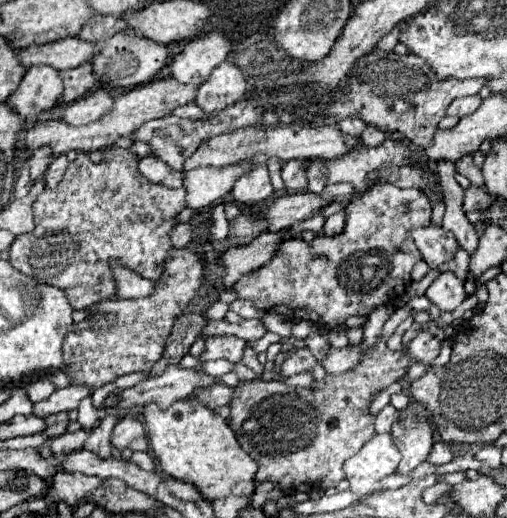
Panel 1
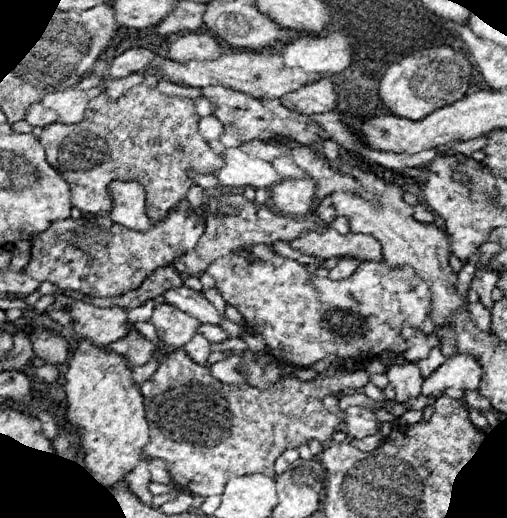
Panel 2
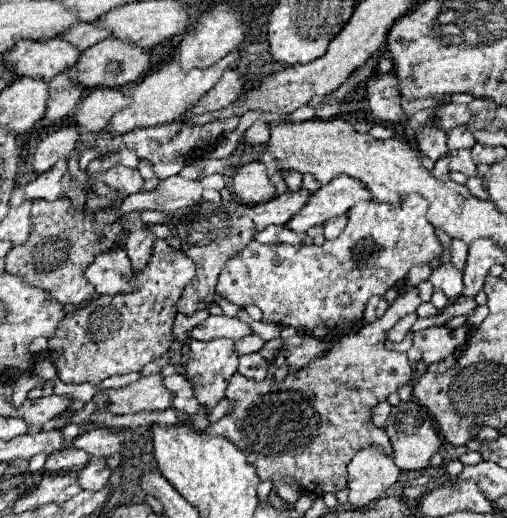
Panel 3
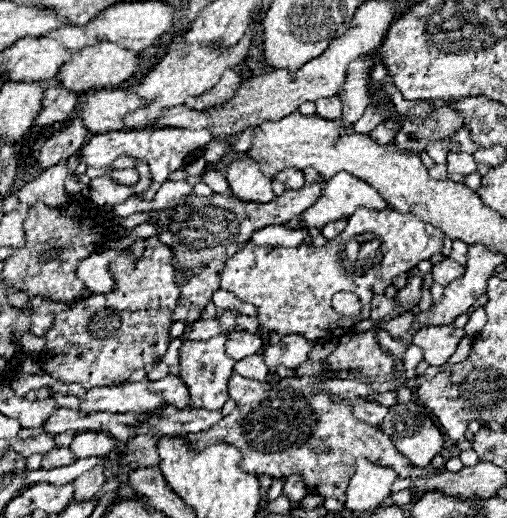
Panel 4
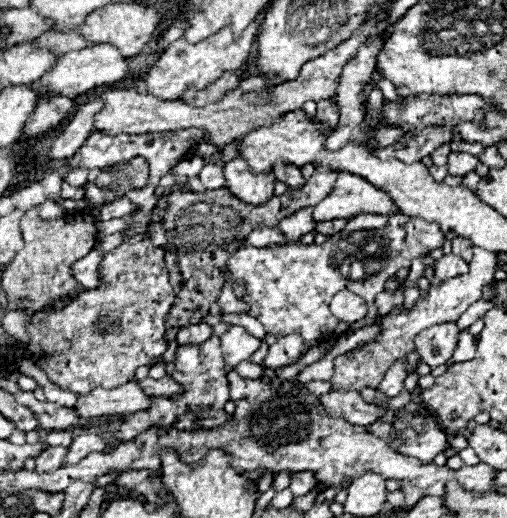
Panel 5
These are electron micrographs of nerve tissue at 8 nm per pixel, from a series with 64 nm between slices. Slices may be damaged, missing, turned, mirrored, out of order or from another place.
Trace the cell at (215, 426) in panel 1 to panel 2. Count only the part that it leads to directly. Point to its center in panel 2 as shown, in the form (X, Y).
(105, 402)

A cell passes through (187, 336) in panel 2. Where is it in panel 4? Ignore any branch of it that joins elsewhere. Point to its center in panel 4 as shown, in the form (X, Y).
(205, 367)

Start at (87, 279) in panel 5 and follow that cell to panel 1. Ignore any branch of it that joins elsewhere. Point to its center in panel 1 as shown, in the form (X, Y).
(129, 286)

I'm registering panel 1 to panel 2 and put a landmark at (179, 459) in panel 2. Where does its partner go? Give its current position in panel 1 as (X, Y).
(292, 469)

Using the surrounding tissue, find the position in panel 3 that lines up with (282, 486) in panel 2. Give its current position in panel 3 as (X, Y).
(394, 440)

